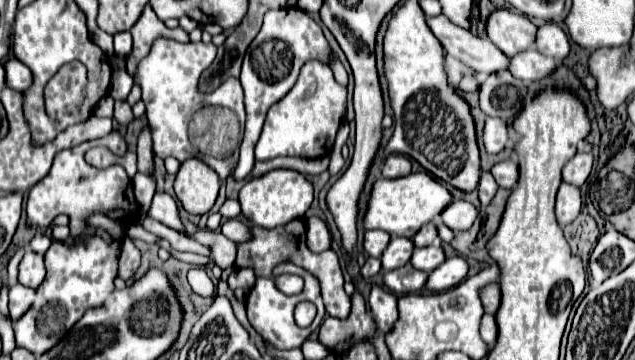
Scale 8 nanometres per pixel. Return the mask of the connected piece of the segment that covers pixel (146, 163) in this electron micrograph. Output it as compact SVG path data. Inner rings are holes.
M146 124L138 136L138 172L150 172L154 168L152 158L154 158L152 136L150 136L150 126Z

